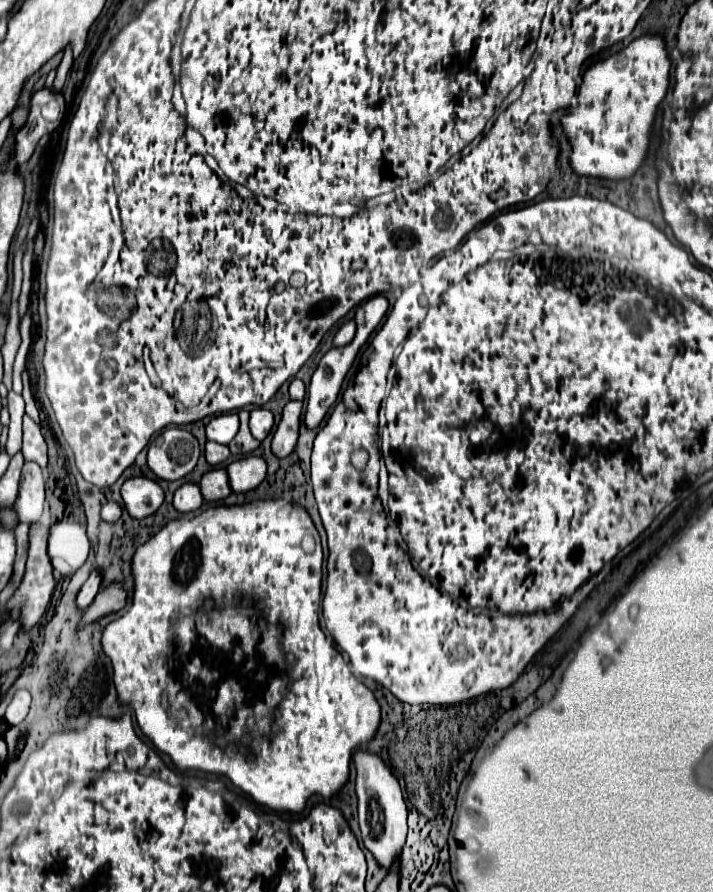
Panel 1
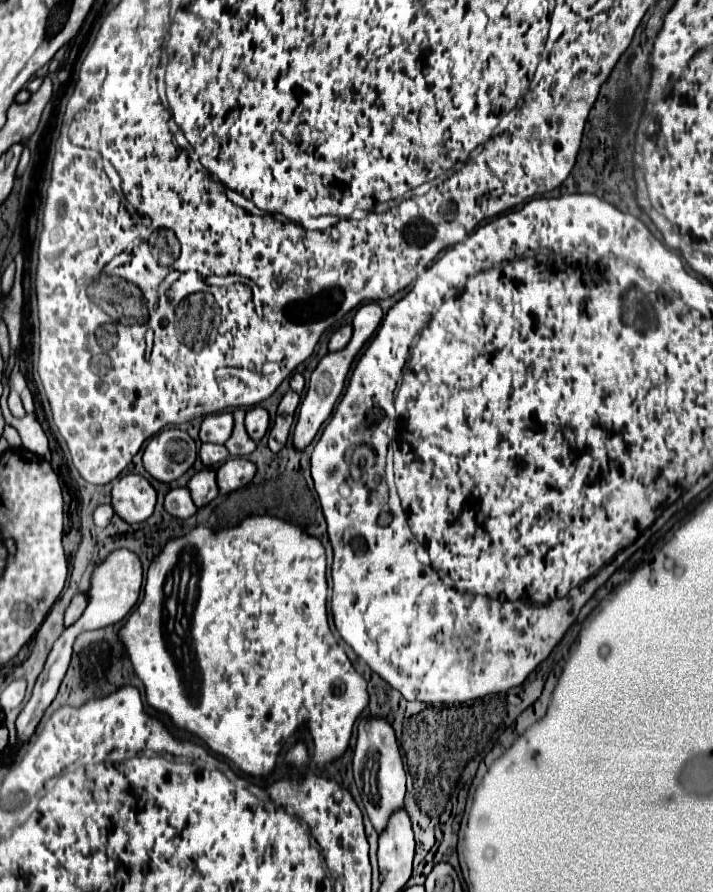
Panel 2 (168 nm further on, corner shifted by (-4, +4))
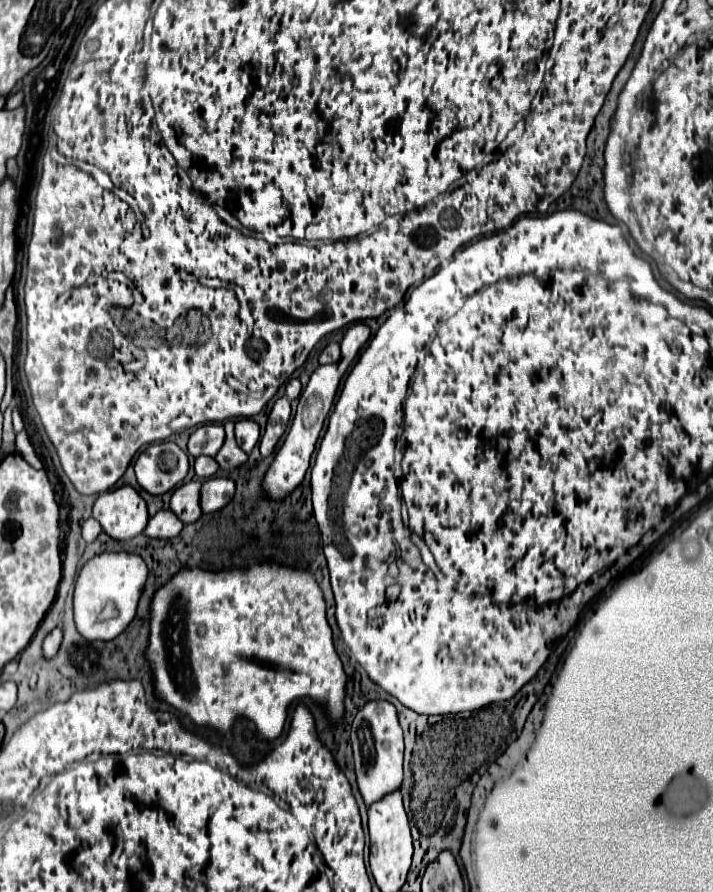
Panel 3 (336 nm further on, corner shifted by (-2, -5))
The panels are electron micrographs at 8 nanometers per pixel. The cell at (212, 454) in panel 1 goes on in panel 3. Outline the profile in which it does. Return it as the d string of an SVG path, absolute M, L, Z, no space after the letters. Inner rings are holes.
M205 455L197 457L193 467L195 467L195 475L197 475L199 479L209 479L209 477L213 477L215 471L219 469L219 465L215 463L215 459L213 459L213 457L205 457Z

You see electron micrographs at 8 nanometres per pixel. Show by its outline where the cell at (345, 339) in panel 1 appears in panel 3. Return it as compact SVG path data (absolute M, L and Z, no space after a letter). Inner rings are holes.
M329 343L323 349L323 353L319 357L319 363L325 365L325 363L337 363L337 361L339 361L339 343Z

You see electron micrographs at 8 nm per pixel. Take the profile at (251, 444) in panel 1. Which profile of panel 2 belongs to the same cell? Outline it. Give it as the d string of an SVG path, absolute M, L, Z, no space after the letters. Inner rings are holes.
M237 408L233 412L233 416L235 416L235 430L233 430L231 438L225 442L225 446L233 458L249 456L257 448L257 444L255 444L255 440L249 438L249 434L245 430L245 408Z

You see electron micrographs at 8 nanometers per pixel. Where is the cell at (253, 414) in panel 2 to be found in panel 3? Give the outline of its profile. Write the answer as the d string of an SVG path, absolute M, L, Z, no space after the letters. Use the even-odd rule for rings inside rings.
M239 419L235 423L235 437L237 437L237 445L245 451L251 453L251 449L257 445L259 441L259 425L251 419Z

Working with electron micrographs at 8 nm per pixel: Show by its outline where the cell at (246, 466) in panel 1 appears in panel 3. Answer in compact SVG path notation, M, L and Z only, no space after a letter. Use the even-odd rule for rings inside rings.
M213 477L203 481L201 485L201 511L203 513L213 513L223 509L235 493L235 483L225 477Z

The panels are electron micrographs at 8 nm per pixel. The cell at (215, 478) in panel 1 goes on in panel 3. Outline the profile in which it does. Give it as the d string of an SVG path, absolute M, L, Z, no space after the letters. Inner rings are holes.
M191 481L185 483L181 487L177 487L171 495L169 501L169 509L187 525L187 523L195 523L201 517L201 507L199 507L199 481Z

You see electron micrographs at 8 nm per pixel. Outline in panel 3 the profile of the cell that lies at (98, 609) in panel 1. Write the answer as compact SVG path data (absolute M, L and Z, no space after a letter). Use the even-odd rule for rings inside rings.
M101 553L89 559L77 579L75 579L75 591L73 591L73 617L75 617L75 627L79 633L93 633L93 639L101 641L111 641L119 633L125 631L125 627L133 621L137 613L137 603L143 591L143 585L147 581L149 569L145 561L135 555L135 553ZM107 601L119 603L119 617L109 619L99 623L97 615L105 607Z

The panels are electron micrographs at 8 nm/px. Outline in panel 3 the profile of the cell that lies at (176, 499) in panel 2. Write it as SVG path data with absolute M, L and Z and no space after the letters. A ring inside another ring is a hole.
M159 511L155 517L149 519L143 535L147 535L149 539L171 539L177 537L181 529L183 523L179 523L179 519L171 515L171 511Z

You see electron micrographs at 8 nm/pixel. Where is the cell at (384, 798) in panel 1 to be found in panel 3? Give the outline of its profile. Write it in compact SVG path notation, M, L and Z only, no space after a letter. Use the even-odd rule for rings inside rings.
M369 701L353 719L351 725L351 745L355 755L355 773L357 773L357 785L367 805L371 805L375 799L381 799L387 795L387 791L395 791L401 787L403 781L403 731L397 721L397 711L389 701Z

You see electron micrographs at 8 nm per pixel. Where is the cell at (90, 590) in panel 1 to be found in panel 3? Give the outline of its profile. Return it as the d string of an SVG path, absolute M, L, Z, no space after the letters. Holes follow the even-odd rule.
M55 627L55 629L45 637L45 641L43 641L43 657L45 657L45 659L55 657L59 645L61 645L61 629Z

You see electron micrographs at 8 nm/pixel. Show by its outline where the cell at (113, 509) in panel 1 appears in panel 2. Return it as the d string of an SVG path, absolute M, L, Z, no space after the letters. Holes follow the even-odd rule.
M101 504L101 506L95 510L95 514L93 514L93 518L95 518L95 526L97 526L97 528L105 528L105 526L109 526L113 514L115 514L115 512L113 512L113 506L111 506L111 504Z

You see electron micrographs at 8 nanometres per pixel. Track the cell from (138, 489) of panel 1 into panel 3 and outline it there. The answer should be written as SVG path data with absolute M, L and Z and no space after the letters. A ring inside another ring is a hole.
M131 485L101 493L93 503L91 517L99 521L103 533L117 541L133 539L149 521L145 501Z

